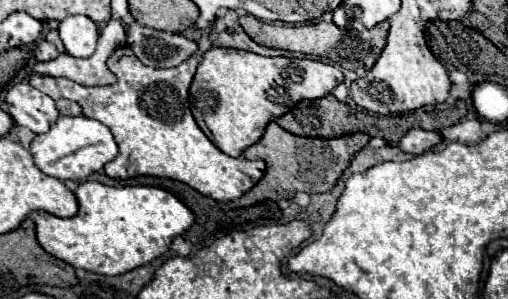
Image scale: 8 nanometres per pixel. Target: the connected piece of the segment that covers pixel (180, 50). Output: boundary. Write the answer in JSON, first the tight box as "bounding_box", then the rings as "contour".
{"bounding_box":[127,22,197,66],"contour":[[[131,22],[127,44],[135,50],[135,56],[147,66],[177,66],[197,52],[195,40],[185,38],[183,34],[169,34],[153,28],[145,28],[137,22]]]}

